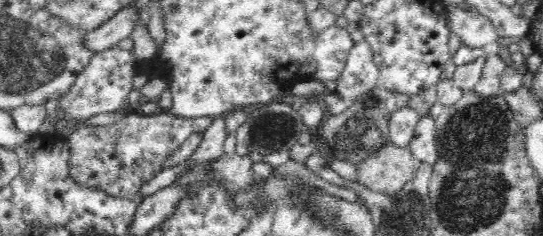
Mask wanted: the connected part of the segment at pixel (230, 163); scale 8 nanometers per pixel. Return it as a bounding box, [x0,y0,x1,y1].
[213,132,255,193]

